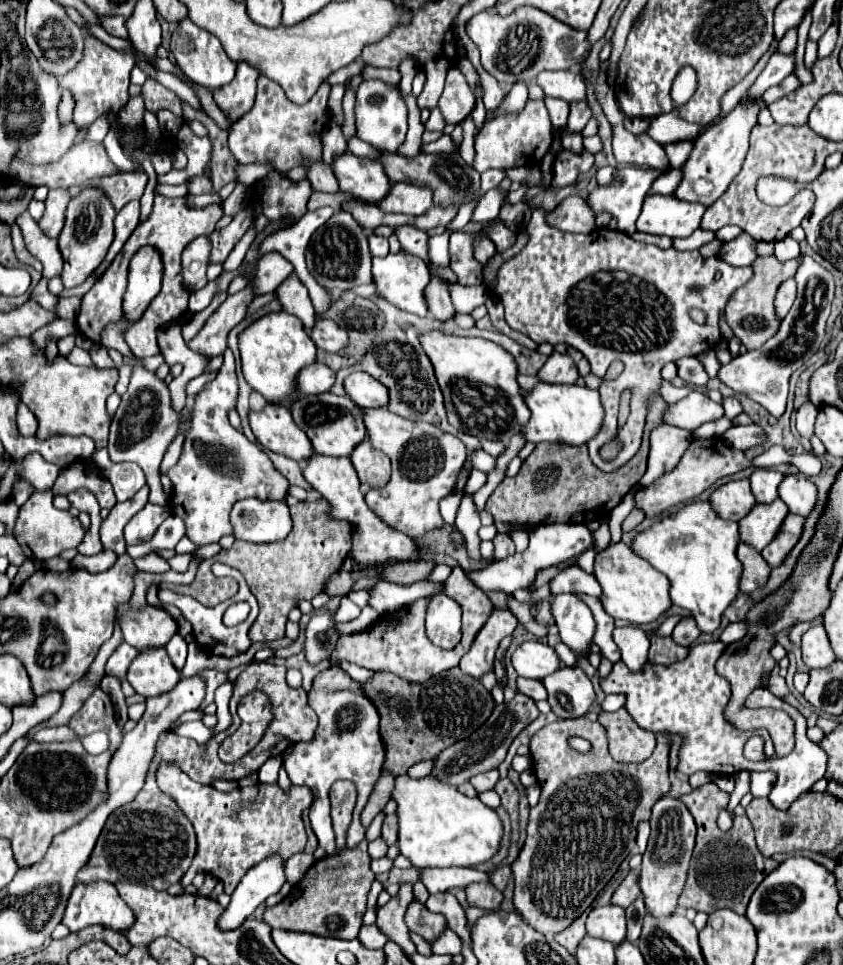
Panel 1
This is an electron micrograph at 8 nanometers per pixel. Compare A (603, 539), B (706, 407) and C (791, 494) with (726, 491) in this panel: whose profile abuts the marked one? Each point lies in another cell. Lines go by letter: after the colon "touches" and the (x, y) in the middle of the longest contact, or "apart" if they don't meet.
A: apart
B: apart
C: apart

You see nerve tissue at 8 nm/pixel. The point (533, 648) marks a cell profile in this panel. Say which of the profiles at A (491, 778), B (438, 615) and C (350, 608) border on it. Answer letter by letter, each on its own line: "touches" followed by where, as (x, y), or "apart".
A: apart
B: apart
C: apart

